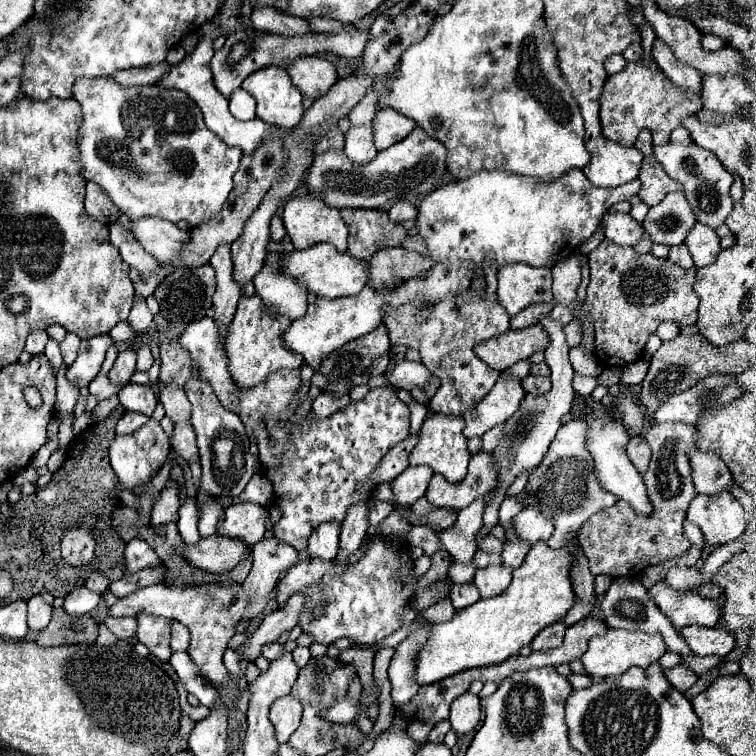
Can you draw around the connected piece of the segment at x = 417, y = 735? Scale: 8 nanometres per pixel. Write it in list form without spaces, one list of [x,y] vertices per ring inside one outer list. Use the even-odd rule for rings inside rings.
[[[418,720],[412,721],[408,728],[407,732],[412,736],[412,738],[420,744],[424,744],[427,741],[428,735],[432,730],[432,725],[424,724]]]

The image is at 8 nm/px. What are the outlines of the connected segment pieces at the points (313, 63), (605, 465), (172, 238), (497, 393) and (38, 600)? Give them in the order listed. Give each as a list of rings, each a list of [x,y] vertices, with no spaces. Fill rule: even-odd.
[[[300,56],[286,66],[292,84],[310,98],[324,96],[336,82],[336,68],[320,56]]]
[[[586,412],[582,414],[582,420],[588,424],[588,440],[586,440],[586,448],[594,460],[594,474],[596,480],[600,484],[608,484],[608,492],[616,494],[618,498],[626,500],[638,514],[650,514],[652,512],[652,504],[648,502],[646,496],[646,486],[642,482],[642,476],[638,474],[638,470],[630,464],[628,456],[626,456],[626,444],[630,440],[628,430],[624,424],[616,422],[614,418],[598,418],[594,412]]]
[[[142,218],[132,222],[130,232],[136,234],[136,240],[146,248],[148,254],[152,254],[158,262],[174,262],[182,244],[190,240],[190,232],[180,230],[176,224],[168,222],[168,220],[160,220],[160,218]]]
[[[502,370],[492,390],[476,402],[476,406],[468,412],[464,412],[464,436],[482,436],[490,428],[494,428],[500,422],[506,422],[518,408],[524,398],[522,382],[514,380],[508,370]]]
[[[32,596],[28,600],[28,628],[32,632],[40,632],[52,616],[52,606],[48,606],[42,596]]]

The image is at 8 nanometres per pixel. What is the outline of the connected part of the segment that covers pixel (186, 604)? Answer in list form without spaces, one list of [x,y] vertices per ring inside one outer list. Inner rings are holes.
[[[156,584],[140,588],[132,592],[132,596],[120,598],[114,606],[108,608],[108,616],[122,618],[148,612],[182,622],[190,630],[190,648],[188,648],[190,658],[200,666],[202,674],[206,676],[208,682],[212,682],[212,686],[220,686],[228,678],[228,670],[222,664],[222,656],[226,652],[228,640],[234,636],[234,626],[242,618],[244,608],[246,608],[246,594],[240,584],[234,590],[224,588],[220,584],[208,584],[204,588],[184,588],[184,590]]]

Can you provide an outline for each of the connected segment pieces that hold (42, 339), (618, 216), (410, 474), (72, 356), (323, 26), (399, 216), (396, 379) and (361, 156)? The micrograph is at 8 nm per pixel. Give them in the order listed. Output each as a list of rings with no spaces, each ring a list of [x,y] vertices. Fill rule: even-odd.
[[[34,330],[34,332],[28,334],[28,338],[26,338],[26,348],[24,348],[24,350],[30,352],[30,354],[42,354],[46,342],[48,342],[46,330]]]
[[[606,212],[602,218],[602,226],[604,236],[620,246],[634,246],[644,232],[644,228],[624,212]]]
[[[408,466],[394,482],[392,492],[400,506],[412,506],[418,498],[424,496],[428,482],[432,478],[430,466]]]
[[[66,334],[66,338],[60,342],[60,352],[64,356],[66,366],[70,366],[76,360],[78,348],[80,348],[80,338],[76,334]]]
[[[316,18],[316,20],[308,20],[308,26],[312,28],[312,32],[332,34],[332,32],[340,32],[346,24],[340,24],[340,22],[330,20],[330,18]]]
[[[396,202],[390,210],[388,210],[388,216],[392,222],[404,222],[404,220],[414,220],[416,218],[416,206],[412,206],[410,202]]]
[[[402,360],[398,362],[392,370],[384,372],[384,378],[388,380],[390,386],[394,388],[404,388],[404,390],[412,390],[412,388],[422,388],[428,378],[430,372],[422,362],[408,362]]]
[[[372,122],[362,124],[362,126],[352,126],[346,132],[344,152],[356,164],[366,164],[378,154],[376,146],[374,146],[374,140],[372,140]]]

